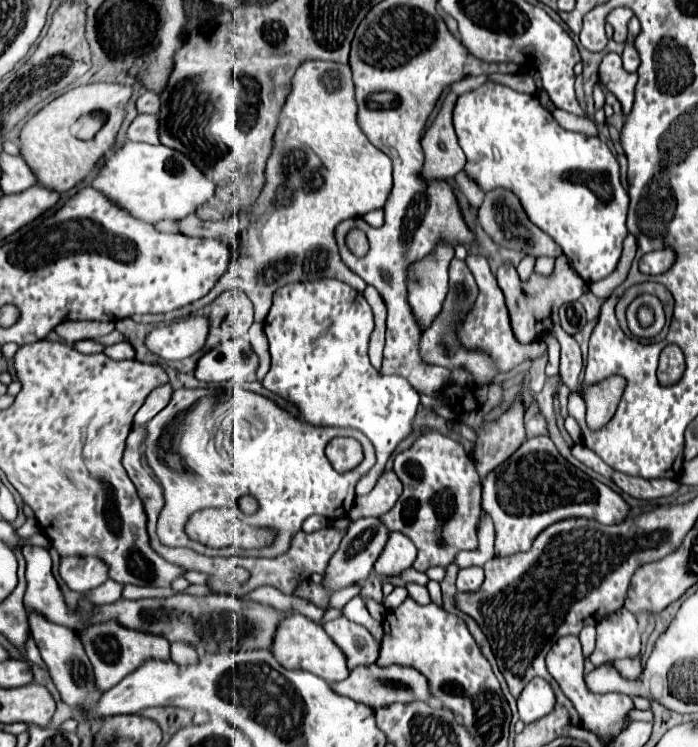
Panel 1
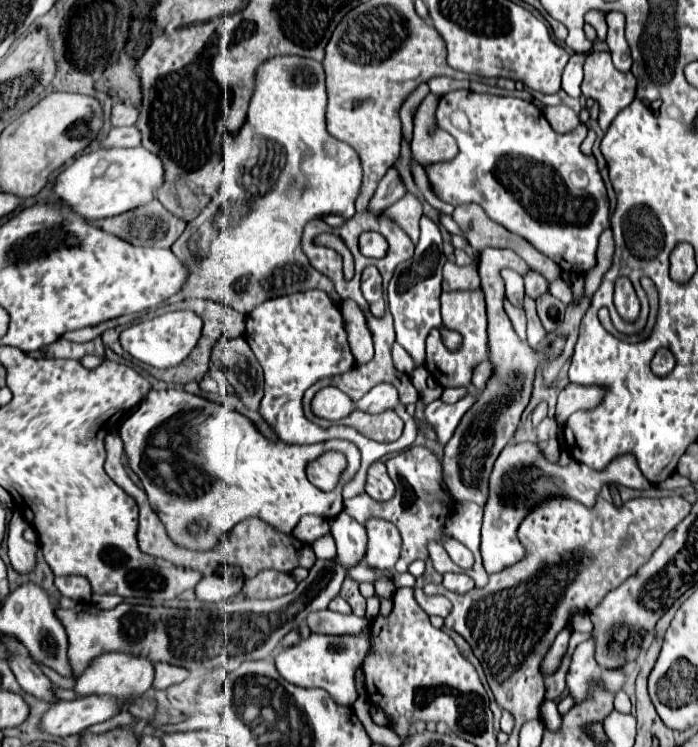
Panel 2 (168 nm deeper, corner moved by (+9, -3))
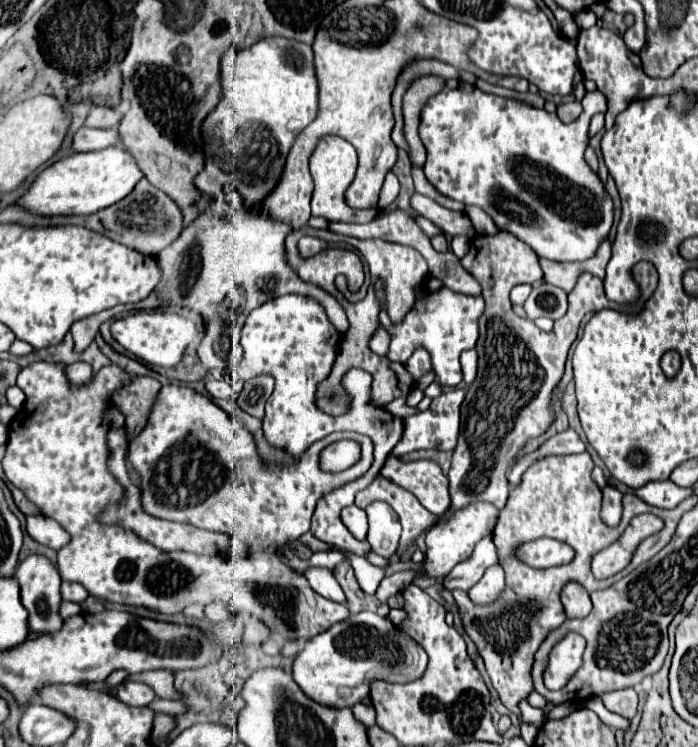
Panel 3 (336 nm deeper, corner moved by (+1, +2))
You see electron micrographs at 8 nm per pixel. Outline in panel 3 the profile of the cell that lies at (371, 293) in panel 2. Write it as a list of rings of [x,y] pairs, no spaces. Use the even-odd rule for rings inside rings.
[[[439,290],[439,292],[429,294],[429,298],[425,298],[425,302],[421,302],[421,306],[415,304],[411,308],[411,312],[405,314],[401,324],[391,322],[383,307],[379,313],[379,322],[391,336],[387,358],[393,362],[405,364],[415,348],[423,348],[431,356],[433,370],[439,378],[439,384],[457,386],[463,380],[459,354],[463,350],[475,348],[475,342],[479,338],[477,320],[483,314],[483,306],[485,306],[485,302],[481,296],[475,298],[475,296],[465,296],[465,294],[457,294],[451,290]]]

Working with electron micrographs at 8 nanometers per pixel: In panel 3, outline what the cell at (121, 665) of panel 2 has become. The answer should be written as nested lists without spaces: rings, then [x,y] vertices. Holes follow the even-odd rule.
[[[125,682],[117,688],[117,698],[121,702],[125,702],[127,706],[147,706],[151,704],[157,696],[155,692],[147,686],[147,684],[141,684],[141,682]]]

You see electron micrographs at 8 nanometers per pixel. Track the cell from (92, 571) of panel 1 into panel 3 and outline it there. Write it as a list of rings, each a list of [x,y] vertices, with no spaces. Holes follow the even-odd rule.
[[[63,582],[61,584],[61,598],[67,600],[67,602],[81,604],[81,602],[85,602],[87,596],[89,594],[87,594],[87,590],[81,584],[75,584],[75,582]]]

